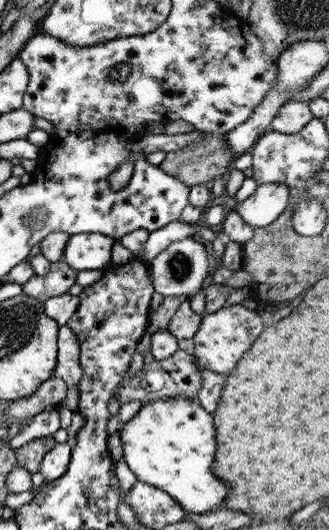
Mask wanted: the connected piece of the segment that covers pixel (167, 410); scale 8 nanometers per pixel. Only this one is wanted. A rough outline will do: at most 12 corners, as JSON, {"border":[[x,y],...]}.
{"border":[[184,397],[119,432],[138,481],[184,513],[218,510],[213,415]]}

